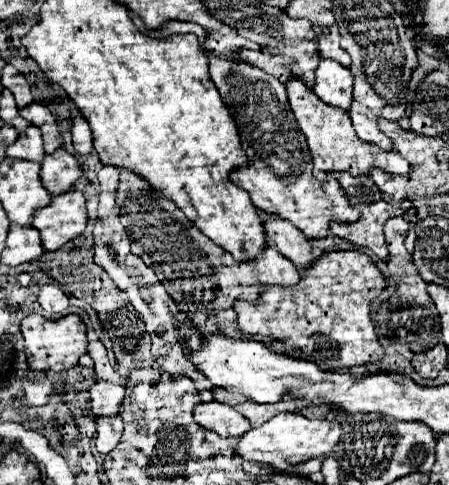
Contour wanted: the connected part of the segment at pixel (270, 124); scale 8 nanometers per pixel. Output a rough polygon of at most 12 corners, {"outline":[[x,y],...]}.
{"outline":[[210,56],[256,208],[326,238],[360,218],[336,176],[318,182],[286,86]]}

